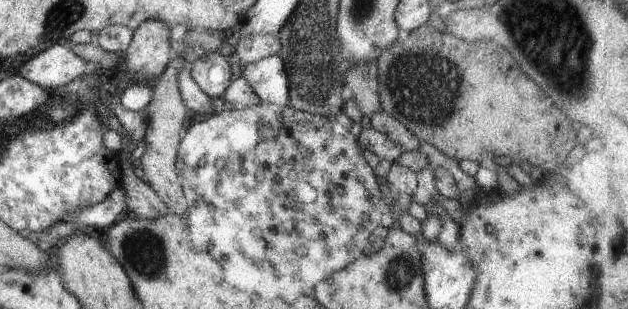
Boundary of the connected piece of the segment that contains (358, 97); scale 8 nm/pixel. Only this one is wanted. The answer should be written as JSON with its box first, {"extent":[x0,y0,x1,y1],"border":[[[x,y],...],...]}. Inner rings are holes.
{"extent":[344,61,380,117],"border":[[[368,61],[362,65],[344,68],[346,90],[348,95],[354,99],[358,109],[371,117],[380,107],[380,95],[378,95],[379,81],[377,61]]]}

